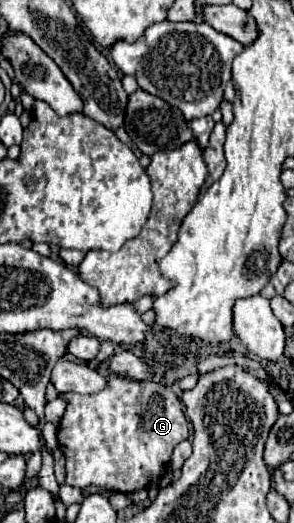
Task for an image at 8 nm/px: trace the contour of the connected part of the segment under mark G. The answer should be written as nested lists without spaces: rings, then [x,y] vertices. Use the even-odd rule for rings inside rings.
[[[110,374],[108,386],[98,394],[82,396],[66,392],[58,396],[66,400],[66,410],[58,424],[58,442],[66,456],[66,484],[76,488],[94,485],[122,494],[148,488],[150,478],[156,480],[166,474],[174,446],[188,438],[188,420],[184,416],[182,402],[168,386],[158,382],[138,382]]]

